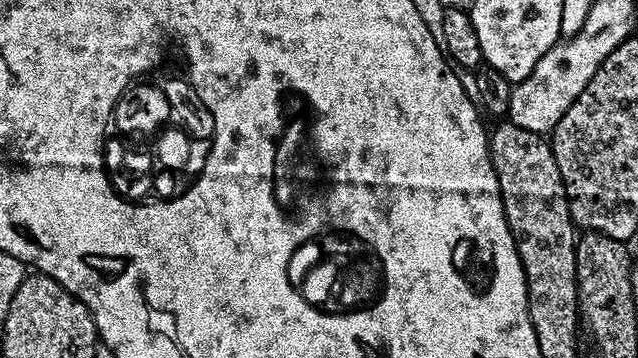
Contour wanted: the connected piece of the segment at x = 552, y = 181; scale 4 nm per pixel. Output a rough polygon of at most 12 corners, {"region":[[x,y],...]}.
{"region":[[505,119],[489,149],[509,197],[565,194],[553,146]]}

